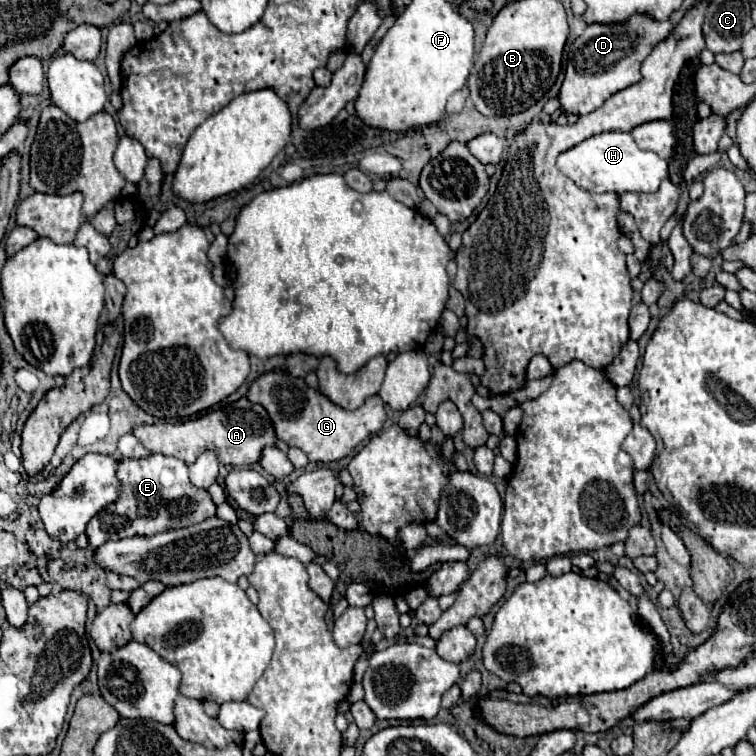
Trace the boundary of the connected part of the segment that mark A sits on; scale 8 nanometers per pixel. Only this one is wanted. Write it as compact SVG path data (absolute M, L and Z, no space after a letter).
M241 397L237 403L233 405L223 405L217 411L211 411L199 419L189 419L183 423L155 423L155 425L139 425L133 429L133 435L151 451L151 453L161 453L167 457L177 457L181 461L185 461L187 465L193 465L197 455L203 451L213 451L219 459L221 465L249 465L249 463L257 463L261 457L261 451L265 447L275 447L275 429L273 423L265 411L265 407L251 403L247 397Z

